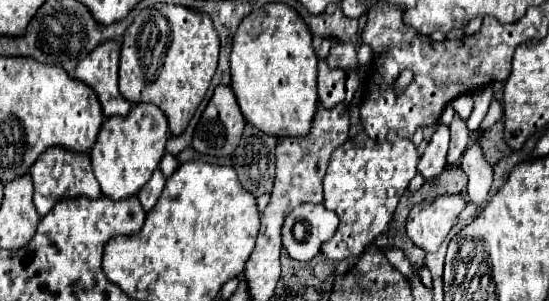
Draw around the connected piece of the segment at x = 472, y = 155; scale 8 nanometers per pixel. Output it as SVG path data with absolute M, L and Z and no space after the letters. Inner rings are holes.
M479 131L477 141L467 148L461 157L461 163L459 163L461 169L465 171L467 179L469 179L467 193L469 193L471 201L477 203L477 205L487 201L487 193L489 193L489 187L491 187L491 181L493 181L493 167L483 157L479 139L481 139L481 131Z

